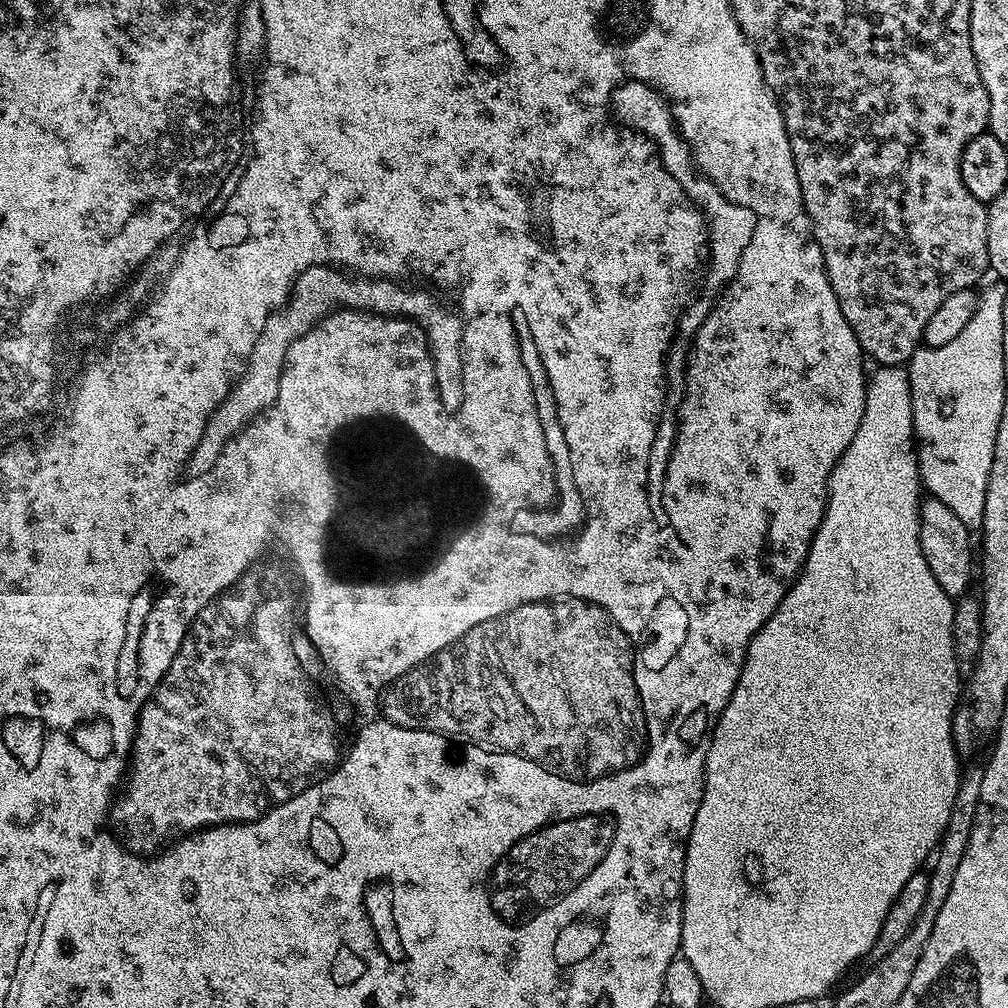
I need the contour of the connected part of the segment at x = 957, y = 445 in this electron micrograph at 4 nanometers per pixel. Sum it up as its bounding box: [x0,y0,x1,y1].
[906,302,1006,530]

